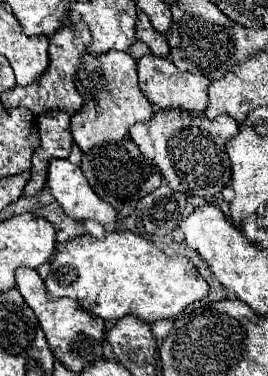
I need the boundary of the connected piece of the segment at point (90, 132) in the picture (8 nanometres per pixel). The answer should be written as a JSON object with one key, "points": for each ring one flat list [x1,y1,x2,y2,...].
{"points":[[107,52,101,56,85,54,81,72,75,78,79,92,83,92,83,82,93,82,93,94,83,112,71,116,71,134,81,152,89,152,101,144,121,142,129,136,129,128,139,122,149,122,155,116,153,106,143,96,137,84,137,62,127,52]]}

